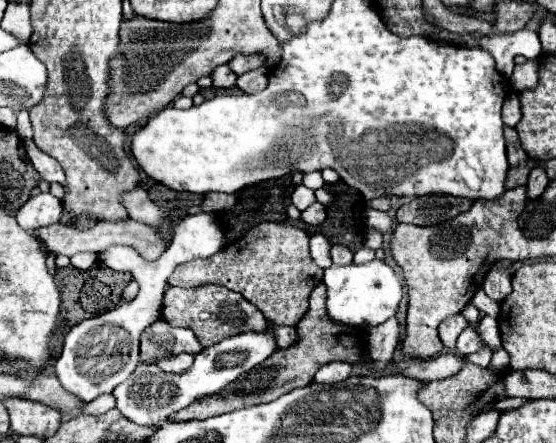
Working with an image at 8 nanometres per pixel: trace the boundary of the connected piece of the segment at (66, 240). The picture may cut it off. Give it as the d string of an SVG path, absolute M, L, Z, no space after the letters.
M125 219L125 221L119 221L119 223L107 223L107 221L99 221L95 227L87 229L87 231L79 231L71 225L63 225L63 223L53 223L45 229L37 229L33 231L33 235L37 239L41 239L47 247L49 253L53 255L75 255L79 251L91 251L91 253L103 253L105 247L111 247L111 245L129 245L133 249L139 251L141 257L153 261L157 259L165 247L167 247L167 241L163 239L163 235L159 233L159 229L151 227L151 225L145 225L145 223L139 223L139 221L133 221L133 219Z

